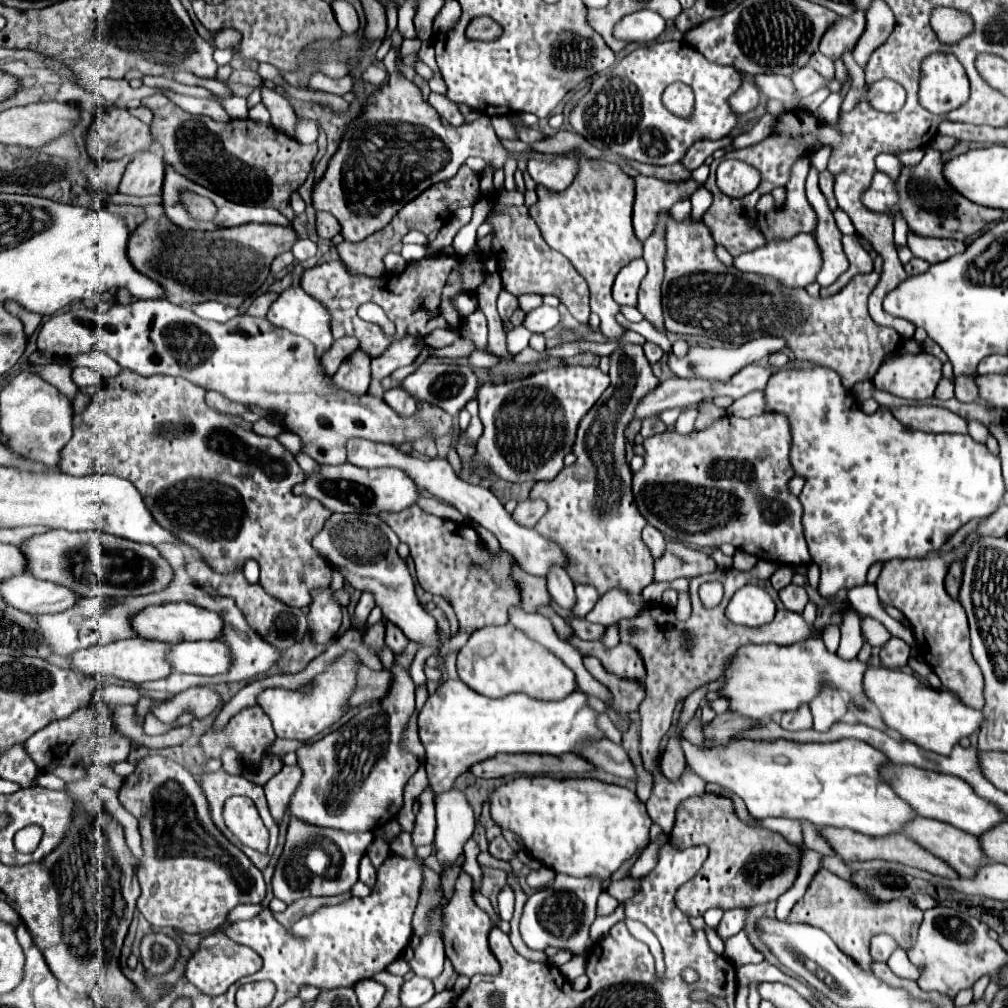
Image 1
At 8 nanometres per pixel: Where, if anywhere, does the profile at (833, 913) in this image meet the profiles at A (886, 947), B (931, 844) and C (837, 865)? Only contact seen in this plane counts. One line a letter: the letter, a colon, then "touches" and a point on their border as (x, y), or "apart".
A: touches (878, 934)
B: apart
C: touches (839, 876)

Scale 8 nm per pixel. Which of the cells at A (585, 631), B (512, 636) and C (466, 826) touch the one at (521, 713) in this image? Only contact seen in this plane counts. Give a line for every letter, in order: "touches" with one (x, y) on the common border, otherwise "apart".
A: apart
B: touches (513, 692)
C: touches (444, 790)

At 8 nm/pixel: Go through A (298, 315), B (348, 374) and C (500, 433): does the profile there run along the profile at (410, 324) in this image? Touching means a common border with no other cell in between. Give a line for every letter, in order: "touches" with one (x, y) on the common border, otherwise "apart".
A: touches (324, 305)
B: touches (364, 353)
C: apart

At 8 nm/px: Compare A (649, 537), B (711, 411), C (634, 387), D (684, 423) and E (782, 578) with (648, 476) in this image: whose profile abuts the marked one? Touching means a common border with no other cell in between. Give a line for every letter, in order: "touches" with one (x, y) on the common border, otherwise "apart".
A: touches (658, 530)
B: touches (711, 423)
C: touches (635, 501)
D: touches (682, 434)
E: touches (787, 564)

